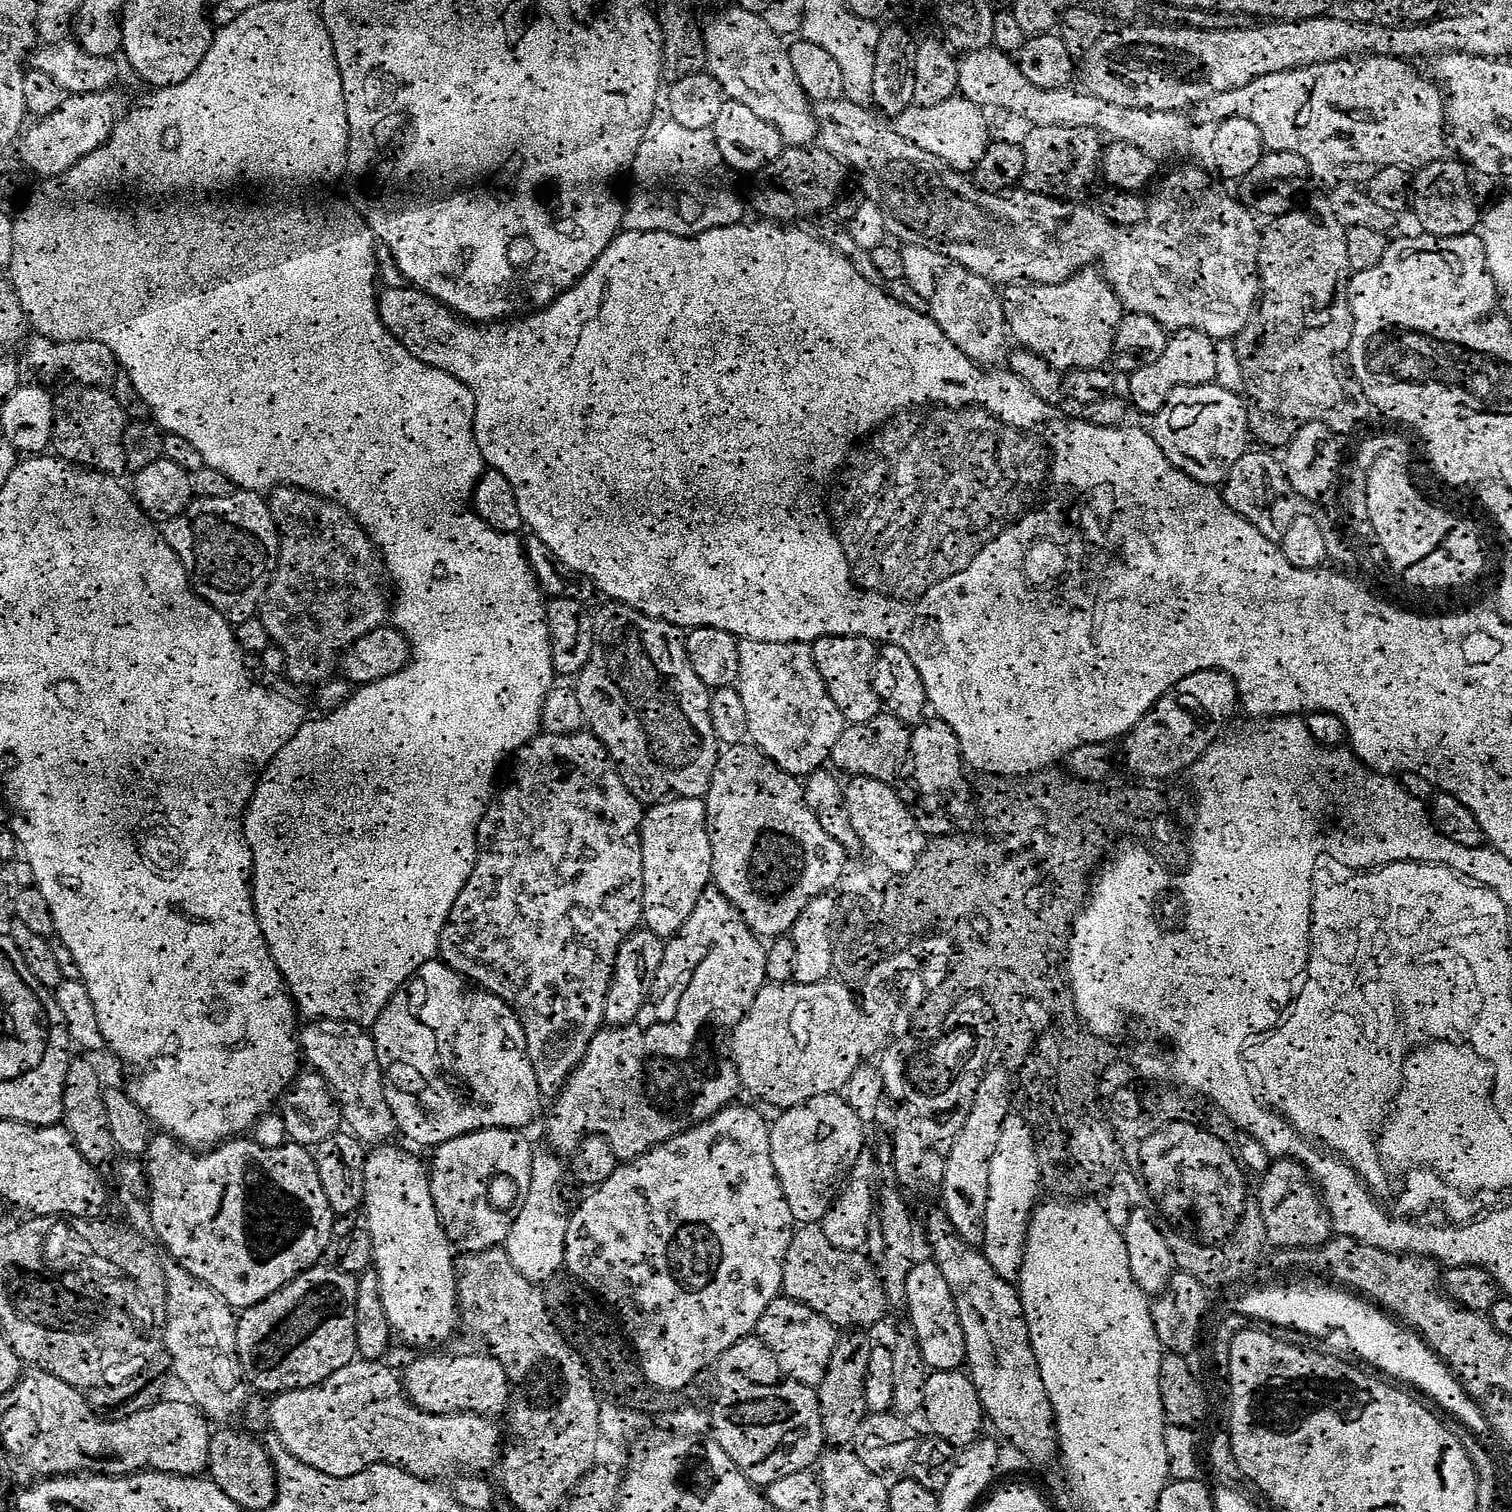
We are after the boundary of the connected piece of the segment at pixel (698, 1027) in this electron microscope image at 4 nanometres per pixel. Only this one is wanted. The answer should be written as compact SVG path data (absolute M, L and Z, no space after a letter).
M709 882L698 894L698 902L694 902L694 910L690 910L690 918L677 931L676 935L671 937L665 943L662 962L658 966L656 975L652 977L652 986L648 989L648 996L644 999L642 1010L632 1021L623 1026L604 1026L600 1031L594 1034L594 1038L588 1043L588 1049L584 1057L580 1059L580 1064L570 1073L568 1080L564 1084L563 1090L551 1101L552 1109L548 1112L548 1140L557 1153L572 1154L585 1136L600 1135L608 1140L613 1148L617 1161L633 1160L636 1156L642 1155L648 1149L660 1144L664 1140L669 1140L672 1136L677 1136L679 1132L685 1132L686 1129L694 1124L701 1124L708 1120L716 1112L727 1108L729 1104L737 1099L736 1092L741 1091L740 1079L736 1073L736 1068L731 1062L724 1064L720 1060L712 1057L712 1052L707 1048L708 1039L712 1036L712 1028L731 1029L733 1024L747 1014L758 990L764 987L766 983L766 948L762 943L761 937L757 936L748 923L740 917L740 911L728 901L726 894L715 883Z

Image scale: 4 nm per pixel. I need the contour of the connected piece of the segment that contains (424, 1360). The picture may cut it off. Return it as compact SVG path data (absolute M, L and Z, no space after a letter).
M420 1354L416 1361L402 1372L404 1392L412 1401L412 1405L434 1414L446 1414L447 1412L478 1412L481 1414L496 1414L508 1403L510 1389L508 1387L508 1375L500 1363L491 1354L484 1356L428 1356L432 1354Z

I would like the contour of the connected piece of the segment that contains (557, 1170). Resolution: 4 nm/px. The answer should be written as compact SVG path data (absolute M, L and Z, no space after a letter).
M537 1147L532 1153L530 1191L527 1192L526 1202L522 1202L522 1210L518 1210L518 1218L514 1218L510 1234L502 1245L520 1273L533 1282L547 1281L559 1273L556 1271L564 1268L564 1243L569 1217L566 1208L564 1212L564 1196L560 1193L564 1172L566 1176L565 1165L564 1168L560 1165L561 1157L555 1151L544 1148Z

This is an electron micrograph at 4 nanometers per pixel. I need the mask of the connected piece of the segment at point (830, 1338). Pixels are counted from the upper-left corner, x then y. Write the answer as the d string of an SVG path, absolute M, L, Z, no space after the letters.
M778 1294L762 1310L754 1329L755 1335L774 1354L774 1362L790 1378L813 1386L820 1384L828 1369L828 1359L838 1339L838 1328L822 1314L818 1314L789 1296Z

